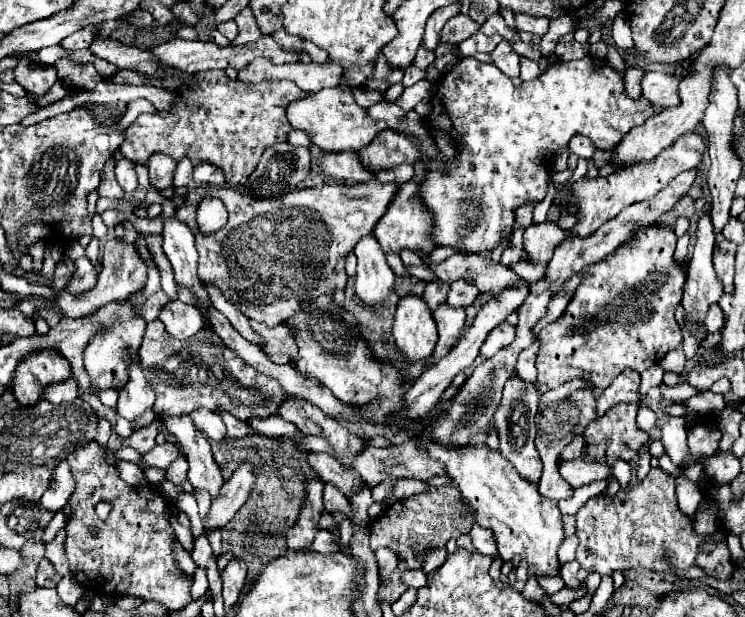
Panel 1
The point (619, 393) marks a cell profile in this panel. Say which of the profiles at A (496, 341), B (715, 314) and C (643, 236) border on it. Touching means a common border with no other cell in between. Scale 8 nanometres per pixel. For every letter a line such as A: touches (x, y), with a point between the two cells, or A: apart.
A: apart
B: apart
C: touches (617, 377)

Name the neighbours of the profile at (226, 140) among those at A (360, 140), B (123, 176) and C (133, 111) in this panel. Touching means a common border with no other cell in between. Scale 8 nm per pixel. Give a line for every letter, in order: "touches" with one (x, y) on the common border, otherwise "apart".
A: touches (287, 109)
B: touches (125, 157)
C: touches (138, 116)

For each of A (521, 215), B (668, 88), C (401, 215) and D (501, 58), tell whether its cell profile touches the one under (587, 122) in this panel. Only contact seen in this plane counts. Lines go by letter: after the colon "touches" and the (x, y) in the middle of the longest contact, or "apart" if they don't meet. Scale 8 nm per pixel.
A: touches (519, 207)
B: touches (650, 102)
C: touches (431, 212)
D: touches (501, 71)

